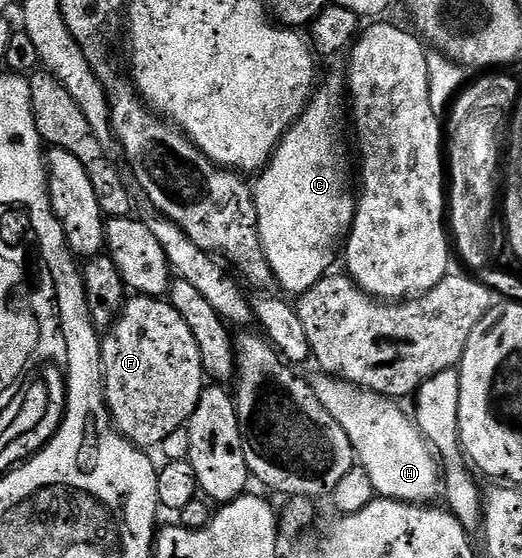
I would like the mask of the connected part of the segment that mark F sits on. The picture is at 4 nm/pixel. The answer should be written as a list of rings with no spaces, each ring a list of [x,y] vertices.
[[[141,294],[127,299],[110,331],[102,336],[102,381],[110,419],[115,428],[137,448],[157,449],[168,434],[189,424],[190,415],[196,410],[204,387],[202,359],[196,338],[192,338],[192,330],[188,330],[188,322],[184,322],[169,299]]]

